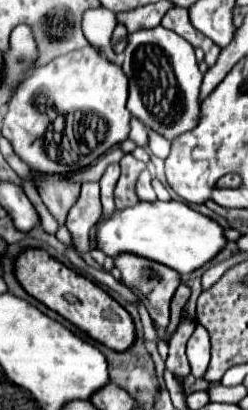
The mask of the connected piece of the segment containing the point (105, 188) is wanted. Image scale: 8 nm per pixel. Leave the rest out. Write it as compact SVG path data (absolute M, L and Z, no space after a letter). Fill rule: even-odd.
M111 164L103 172L103 176L99 180L99 184L101 184L101 204L103 204L103 214L105 216L109 216L115 210L115 204L113 204L113 188L117 184L117 178L119 178L119 166L117 164Z

